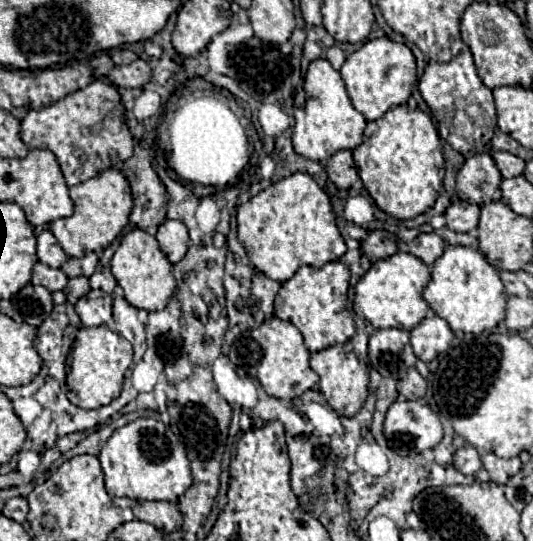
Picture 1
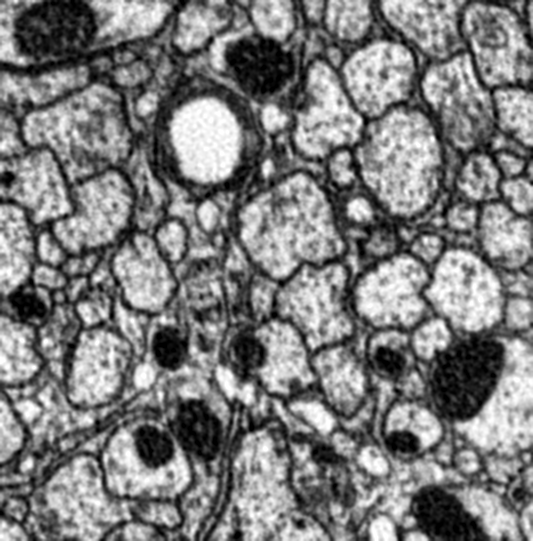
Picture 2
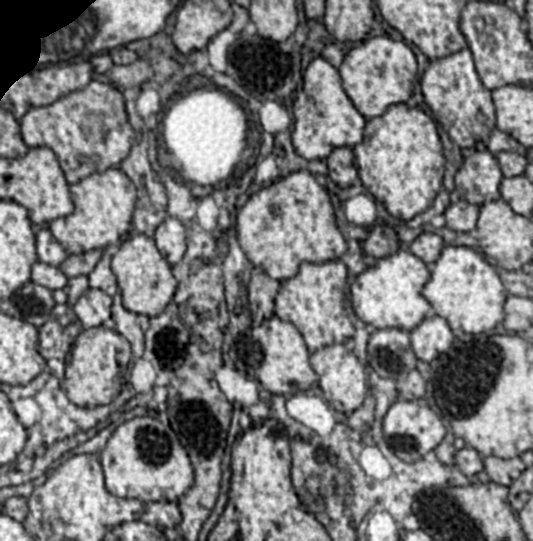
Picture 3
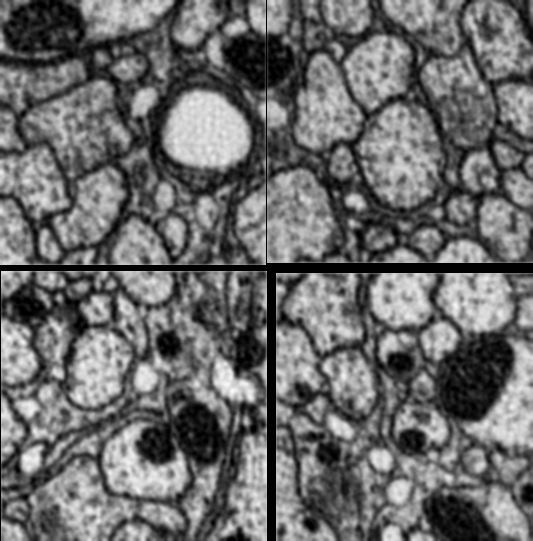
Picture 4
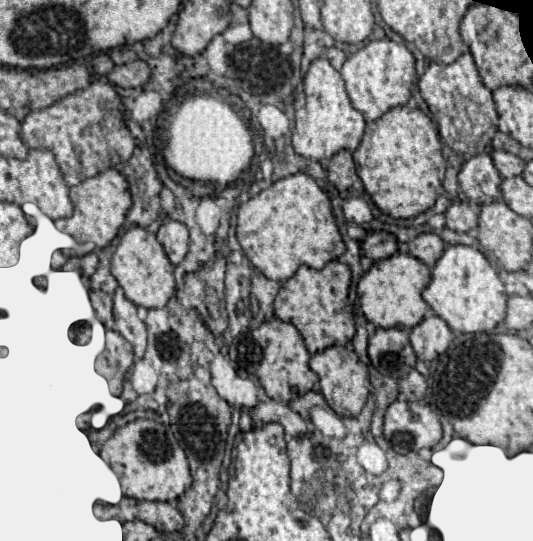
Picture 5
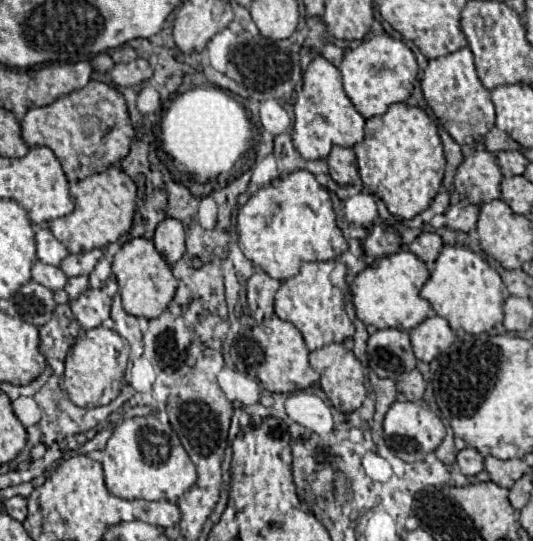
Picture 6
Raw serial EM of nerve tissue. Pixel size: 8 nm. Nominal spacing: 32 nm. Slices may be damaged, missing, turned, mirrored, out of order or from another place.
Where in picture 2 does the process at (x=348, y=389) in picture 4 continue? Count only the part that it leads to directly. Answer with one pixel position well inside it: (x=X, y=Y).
(x=345, y=381)

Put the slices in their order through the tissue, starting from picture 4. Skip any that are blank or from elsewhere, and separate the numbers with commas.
4, 5, 1, 2, 3, 6

